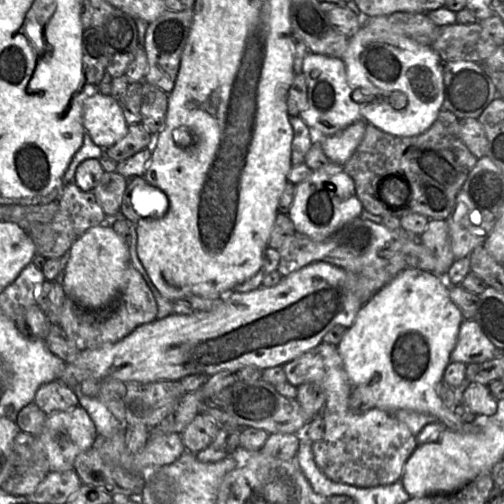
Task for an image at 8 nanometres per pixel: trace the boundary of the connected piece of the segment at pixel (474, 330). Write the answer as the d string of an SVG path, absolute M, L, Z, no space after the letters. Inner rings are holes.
M464 319L459 328L457 343L451 352L451 362L482 363L490 361L501 353L488 339L475 319Z

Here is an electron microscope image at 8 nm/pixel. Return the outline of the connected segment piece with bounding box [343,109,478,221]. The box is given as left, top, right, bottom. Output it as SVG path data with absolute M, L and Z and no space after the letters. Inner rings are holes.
M441 109L431 127L415 136L394 136L366 124L362 141L343 169L353 179L356 195L365 211L381 217L402 218L409 214L421 214L429 219L446 221L477 160L461 138L458 118L452 112ZM392 178L401 180L409 188L404 206L392 206L381 198L382 184Z

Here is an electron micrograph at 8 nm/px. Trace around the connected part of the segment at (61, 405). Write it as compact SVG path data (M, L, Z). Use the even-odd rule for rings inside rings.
M59 380L41 385L33 402L47 415L79 406L74 390Z

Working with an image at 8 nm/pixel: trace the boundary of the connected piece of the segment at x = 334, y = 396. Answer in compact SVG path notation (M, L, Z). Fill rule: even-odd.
M321 343L283 365L287 382L295 387L317 383L325 393L322 409L324 434L312 444L314 460L330 480L351 486L370 488L393 484L401 480L404 466L416 449L417 440L408 426L393 413L373 408L363 414L350 411L348 402L354 390L345 371L337 347Z

